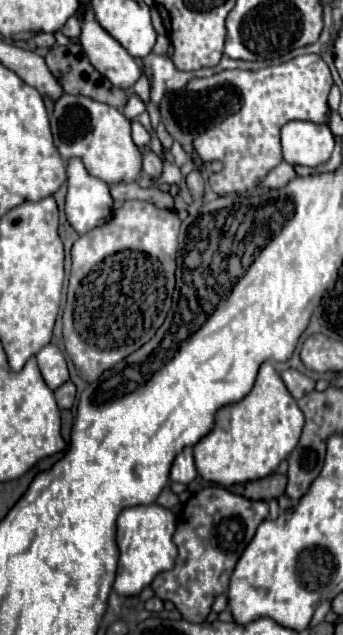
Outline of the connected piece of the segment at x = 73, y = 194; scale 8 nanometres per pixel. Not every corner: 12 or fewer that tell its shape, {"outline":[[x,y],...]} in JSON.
{"outline":[[67,160],[65,216],[85,234],[105,222],[109,186]]}

